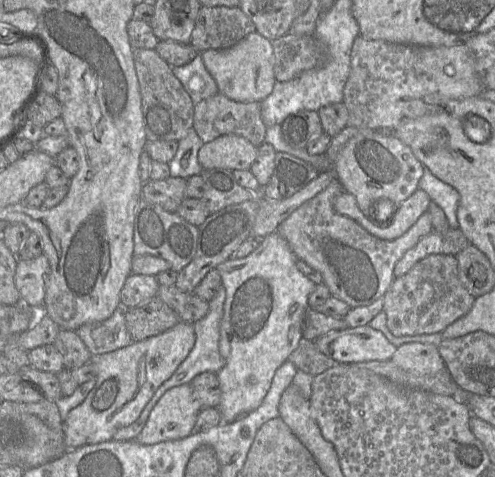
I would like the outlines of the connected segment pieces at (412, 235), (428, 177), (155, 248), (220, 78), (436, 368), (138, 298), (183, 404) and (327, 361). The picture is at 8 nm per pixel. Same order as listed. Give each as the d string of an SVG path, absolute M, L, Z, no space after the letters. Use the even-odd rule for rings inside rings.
M338 179L326 189L303 203L278 227L277 231L297 257L321 273L332 296L345 301L351 308L367 306L383 297L394 280L394 267L418 241L433 231L431 214L423 213L402 236L394 240L380 239L354 219L334 209L335 198L344 191Z
M423 165L423 176L418 188L428 193L431 200L439 205L448 219L450 228L459 228L457 210L460 203L459 192L450 184L440 180L430 169Z
M140 198L134 221L134 255L153 255L170 263L171 269L179 272L195 256L198 247L199 230L176 212L168 212L157 204L151 204Z
M257 31L250 33L227 49L201 52L203 63L216 81L218 90L237 102L261 102L271 94L276 83L272 41Z
M405 343L397 348L391 361L413 375L435 376L447 370L439 347L433 344Z
M131 273L120 292L120 302L125 308L141 306L158 297L160 284L156 276Z
M190 384L173 387L163 394L153 408L136 441L154 445L183 439L193 433L203 408L194 397Z
M302 338L298 347L290 354L289 361L300 370L316 376L339 364L323 354L314 340Z

